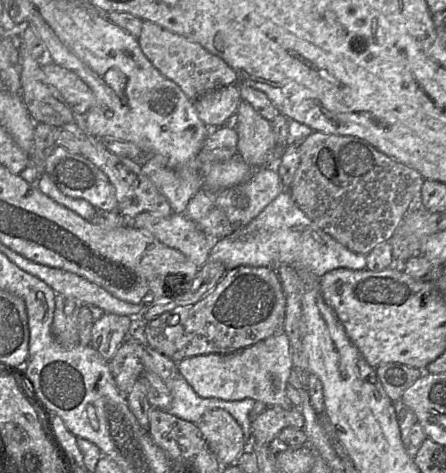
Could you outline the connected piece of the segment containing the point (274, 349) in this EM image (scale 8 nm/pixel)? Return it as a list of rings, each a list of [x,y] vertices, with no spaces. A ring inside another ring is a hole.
[[[283,331],[236,352],[185,358],[177,362],[177,367],[200,397],[226,401],[251,398],[263,402],[268,407],[278,406],[284,409],[294,407],[286,394],[293,362],[289,338]]]

